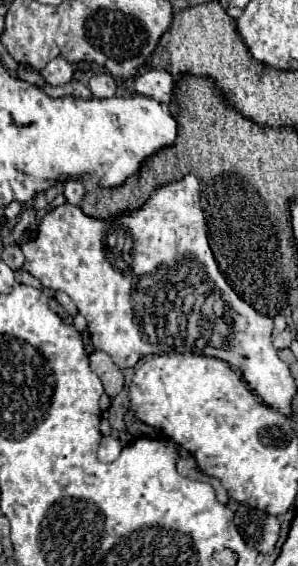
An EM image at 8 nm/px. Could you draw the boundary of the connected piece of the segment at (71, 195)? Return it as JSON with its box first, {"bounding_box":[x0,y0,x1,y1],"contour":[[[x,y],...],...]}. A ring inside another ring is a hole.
{"bounding_box":[65,181,83,205],"contour":[[[67,181],[65,183],[65,199],[67,199],[67,203],[71,203],[71,205],[79,205],[81,203],[81,199],[83,199],[83,183],[81,181]]]}

